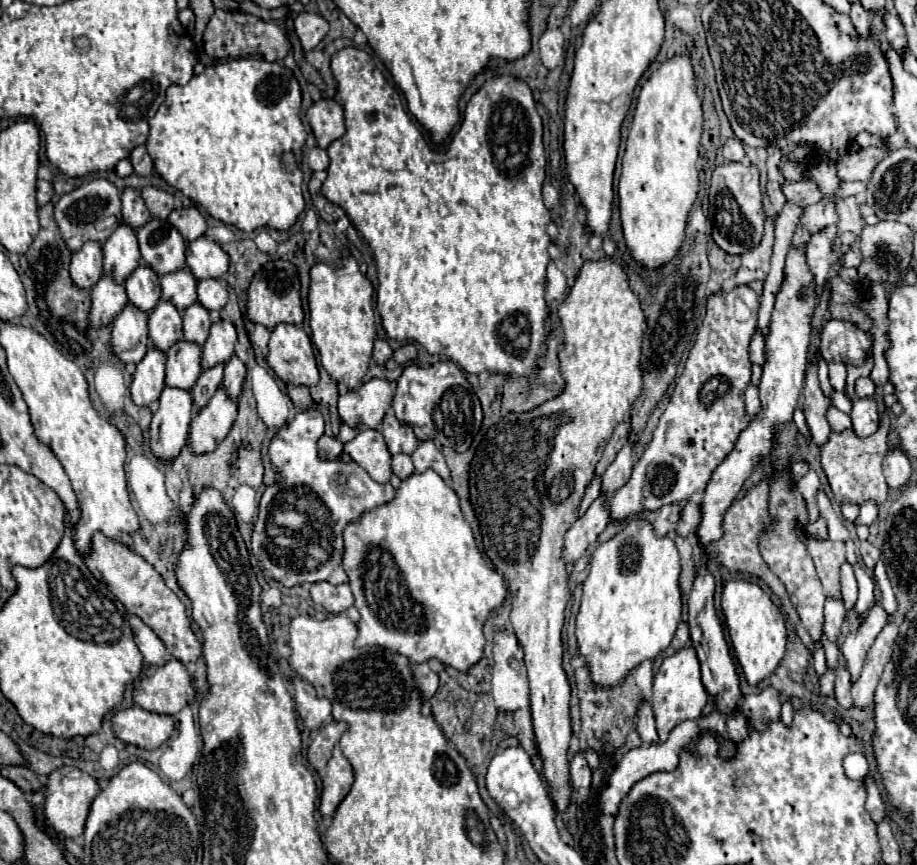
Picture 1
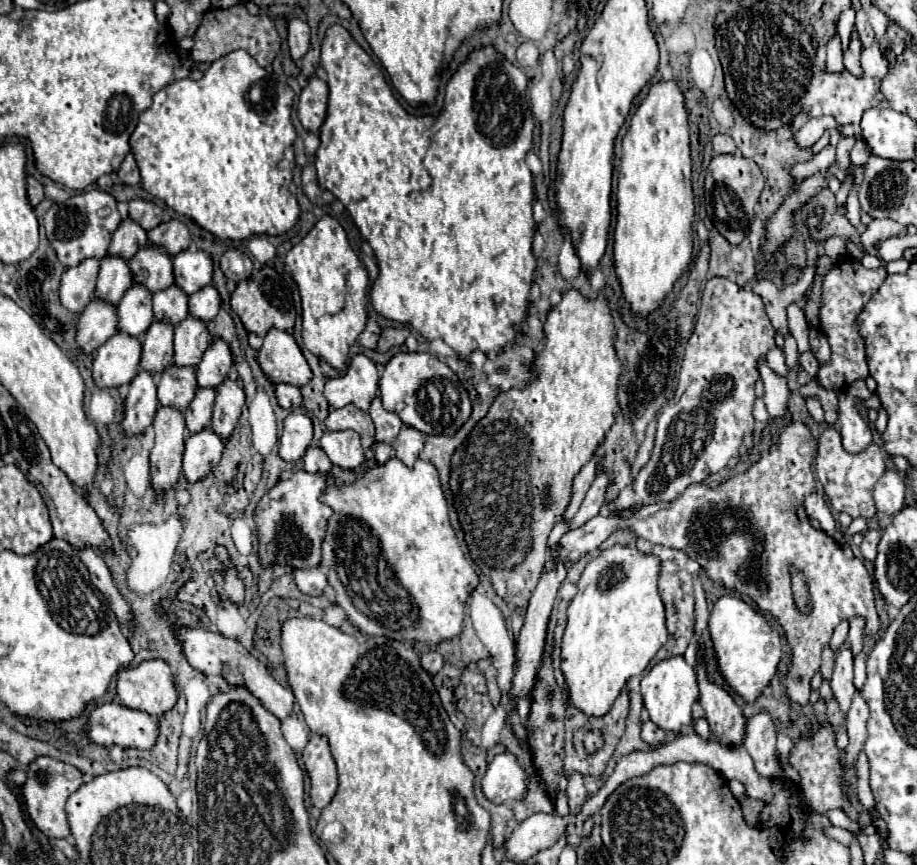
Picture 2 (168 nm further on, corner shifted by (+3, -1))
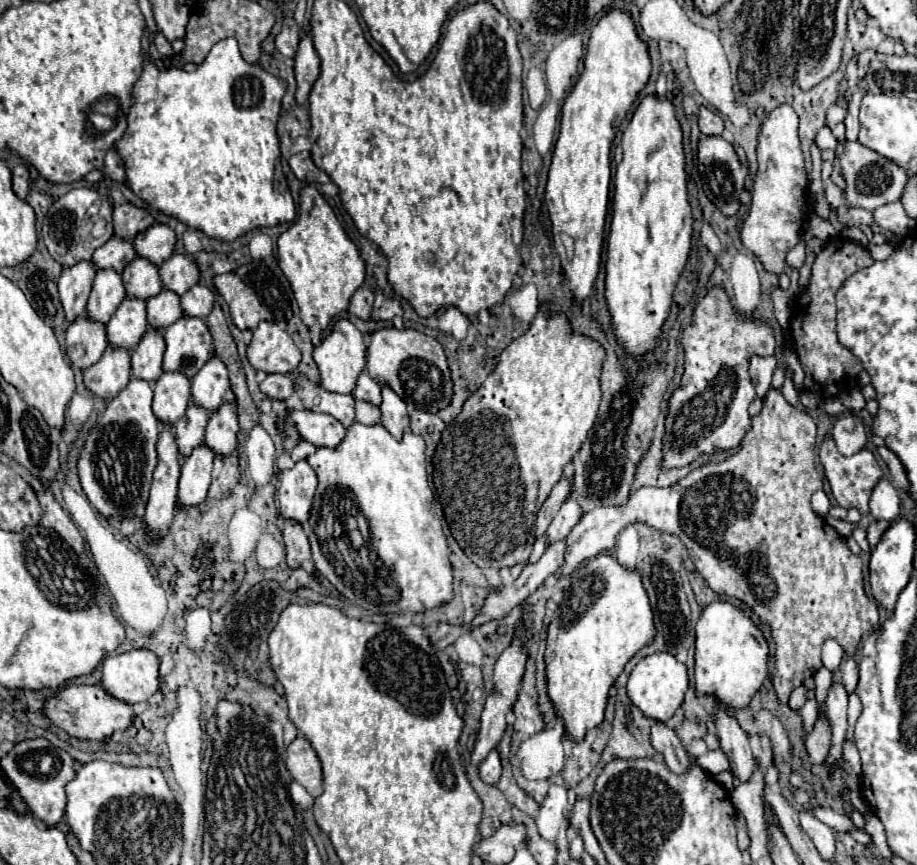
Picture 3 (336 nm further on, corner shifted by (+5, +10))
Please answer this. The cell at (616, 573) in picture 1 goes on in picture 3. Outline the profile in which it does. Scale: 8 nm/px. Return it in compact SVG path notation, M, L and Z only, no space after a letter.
M607 553L579 567L571 577L569 595L553 613L545 647L547 695L573 741L583 741L589 729L599 727L611 685L623 673L627 661L653 637L653 611L635 569L621 567Z

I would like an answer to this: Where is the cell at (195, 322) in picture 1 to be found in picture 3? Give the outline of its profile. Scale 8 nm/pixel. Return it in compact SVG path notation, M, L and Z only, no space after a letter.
M181 317L165 329L163 337L167 345L163 371L179 371L191 379L213 355L211 333L199 317Z

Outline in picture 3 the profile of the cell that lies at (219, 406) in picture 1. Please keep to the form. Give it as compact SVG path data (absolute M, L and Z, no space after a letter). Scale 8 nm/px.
M207 445L197 447L181 467L177 493L179 505L193 507L205 501L211 483L211 469L213 469L213 451Z

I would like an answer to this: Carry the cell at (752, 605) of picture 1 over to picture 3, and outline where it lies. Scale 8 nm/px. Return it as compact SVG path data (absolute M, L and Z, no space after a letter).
M713 601L695 625L697 695L713 695L725 707L747 707L767 677L769 647L757 625L733 603Z

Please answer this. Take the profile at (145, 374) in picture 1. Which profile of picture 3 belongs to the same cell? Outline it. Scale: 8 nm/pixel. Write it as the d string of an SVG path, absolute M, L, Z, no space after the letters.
M131 377L129 385L107 403L105 413L99 417L97 425L87 433L83 439L83 449L77 459L77 471L81 487L89 499L89 503L99 511L99 515L107 517L109 521L119 521L125 517L137 517L139 509L147 505L149 487L153 479L153 471L157 467L157 437L159 437L159 421L151 411L153 403L153 389L147 381Z

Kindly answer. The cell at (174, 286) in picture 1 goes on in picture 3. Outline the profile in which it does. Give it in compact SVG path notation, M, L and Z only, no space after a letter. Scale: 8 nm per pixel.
M161 291L157 297L147 299L147 323L157 331L165 331L175 319L181 319L183 311L179 305L179 295L173 291Z

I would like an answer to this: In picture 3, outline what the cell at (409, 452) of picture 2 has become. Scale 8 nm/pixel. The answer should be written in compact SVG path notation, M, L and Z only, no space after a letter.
M381 385L381 423L385 425L385 429L395 437L401 439L403 431L409 429L409 413L407 407L403 403L403 399L399 399L399 395L395 395L395 391L391 391L391 387Z

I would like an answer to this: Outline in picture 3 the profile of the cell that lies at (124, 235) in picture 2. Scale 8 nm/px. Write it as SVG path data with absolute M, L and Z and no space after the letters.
M111 237L103 247L99 247L93 253L93 263L95 269L103 269L103 267L111 267L113 271L123 271L123 267L127 263L131 263L131 259L135 259L135 249L131 245L131 241L127 239L117 239Z

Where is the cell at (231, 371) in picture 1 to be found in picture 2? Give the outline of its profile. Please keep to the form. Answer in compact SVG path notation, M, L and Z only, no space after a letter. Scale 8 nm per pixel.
M227 378L219 388L215 396L215 408L213 408L213 430L227 440L241 416L241 406L245 404L245 392L239 386L237 380Z

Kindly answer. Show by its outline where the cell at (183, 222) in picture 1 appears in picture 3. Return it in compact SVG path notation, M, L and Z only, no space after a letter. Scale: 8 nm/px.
M155 223L147 231L135 237L135 253L143 255L143 259L151 259L151 263L163 263L173 255L175 249L175 233L167 225Z

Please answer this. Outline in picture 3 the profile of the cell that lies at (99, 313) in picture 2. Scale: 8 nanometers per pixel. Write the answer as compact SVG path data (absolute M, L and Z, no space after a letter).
M81 317L69 325L65 343L69 361L79 369L87 369L97 363L109 345L105 325L89 321L87 317Z

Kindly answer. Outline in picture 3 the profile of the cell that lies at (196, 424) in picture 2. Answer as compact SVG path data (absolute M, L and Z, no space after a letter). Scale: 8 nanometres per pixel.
M191 403L185 415L175 423L175 429L177 429L175 443L179 447L181 457L189 457L191 451L203 443L207 421L209 421L209 413Z

